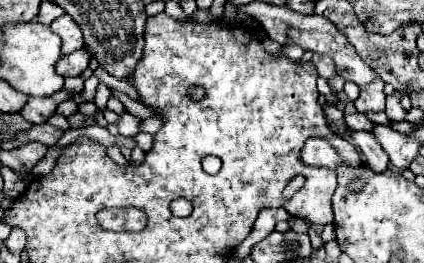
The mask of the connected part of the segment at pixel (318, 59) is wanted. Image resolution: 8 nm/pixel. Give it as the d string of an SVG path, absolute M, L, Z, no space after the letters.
M314 54L312 62L319 76L329 80L336 75L335 64L328 55Z

